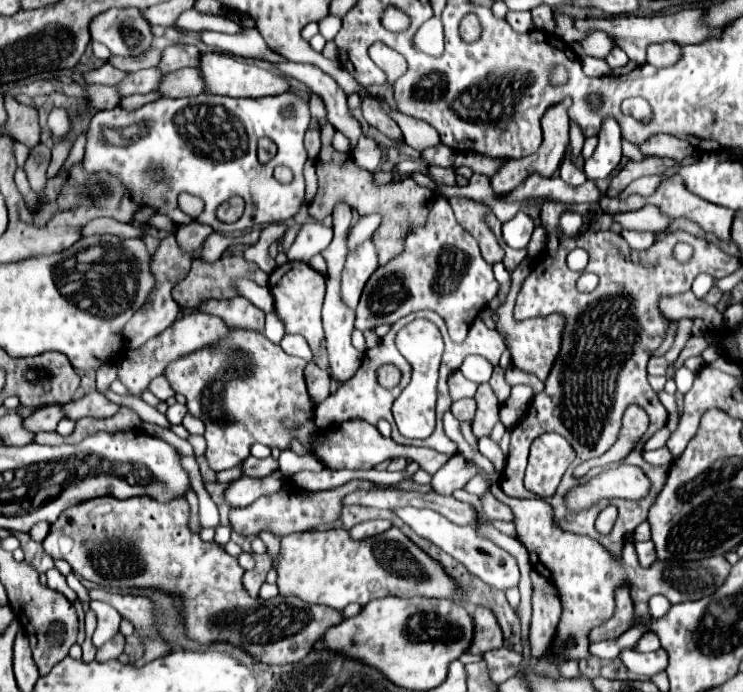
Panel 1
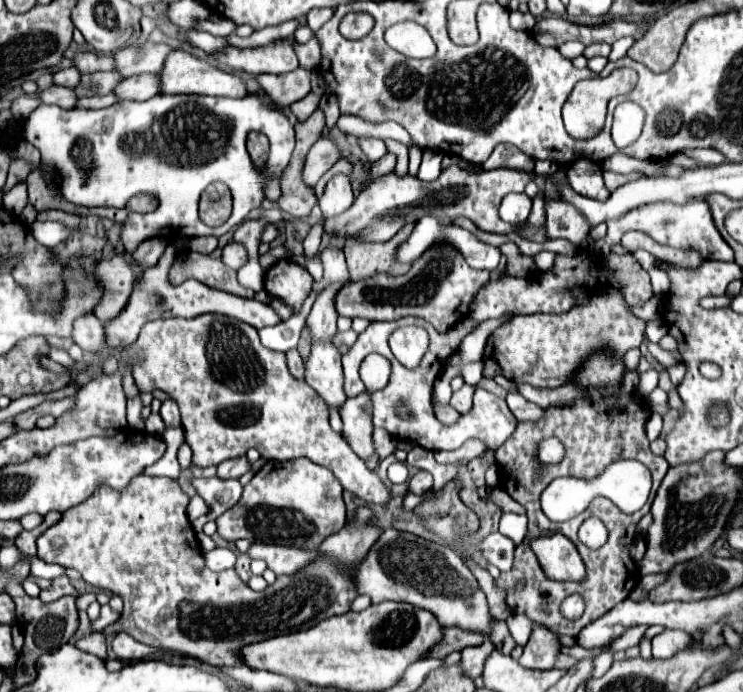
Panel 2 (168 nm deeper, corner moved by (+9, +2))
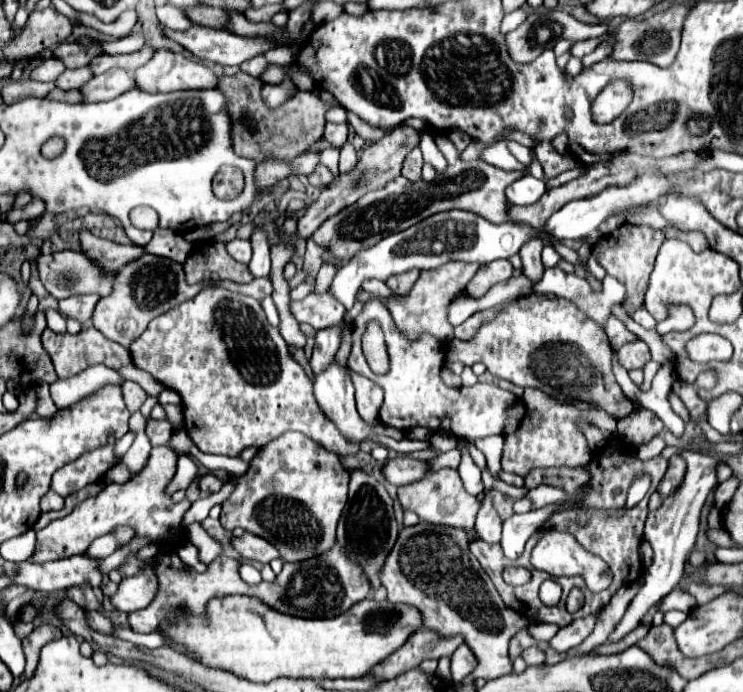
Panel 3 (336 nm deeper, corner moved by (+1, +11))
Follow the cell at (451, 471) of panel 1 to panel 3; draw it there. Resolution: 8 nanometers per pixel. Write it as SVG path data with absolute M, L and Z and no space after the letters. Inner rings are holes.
M398 456L398 458L390 458L382 464L382 476L384 480L388 480L394 486L406 486L418 478L422 478L426 474L426 466L438 470L442 468L444 460L430 460L430 462L422 462L422 460L414 460L408 456Z

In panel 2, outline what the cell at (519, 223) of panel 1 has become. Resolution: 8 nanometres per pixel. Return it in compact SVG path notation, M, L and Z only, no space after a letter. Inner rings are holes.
M510 193L502 199L500 219L510 225L522 225L530 215L532 199L526 193Z

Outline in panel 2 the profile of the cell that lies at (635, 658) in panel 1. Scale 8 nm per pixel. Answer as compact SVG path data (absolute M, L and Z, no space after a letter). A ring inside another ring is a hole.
M664 631L652 639L654 659L670 659L674 653L684 651L690 645L690 635L682 631Z

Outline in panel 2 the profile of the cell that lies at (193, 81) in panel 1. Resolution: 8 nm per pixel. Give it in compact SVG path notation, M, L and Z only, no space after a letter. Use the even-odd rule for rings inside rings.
M144 73L144 75L134 75L122 81L114 93L120 99L134 99L134 101L146 101L154 95L162 93L162 83L158 81L158 75L154 73Z

